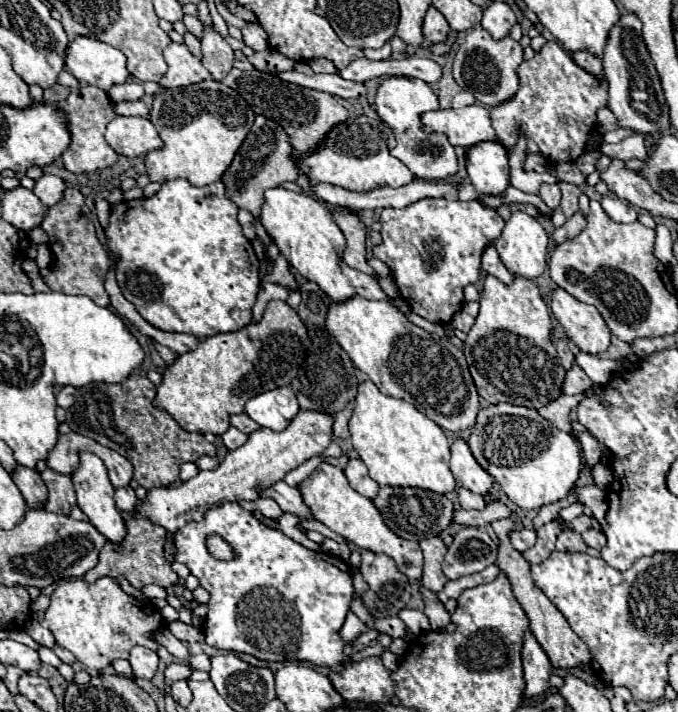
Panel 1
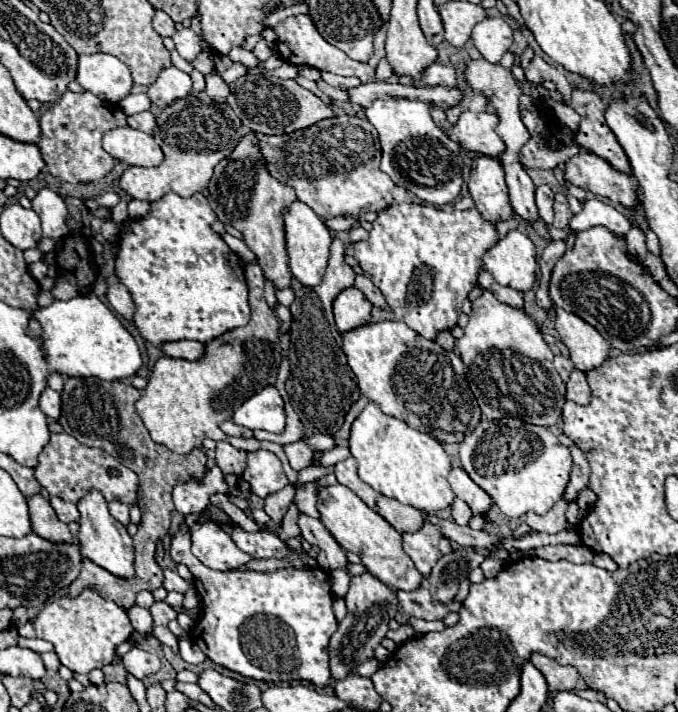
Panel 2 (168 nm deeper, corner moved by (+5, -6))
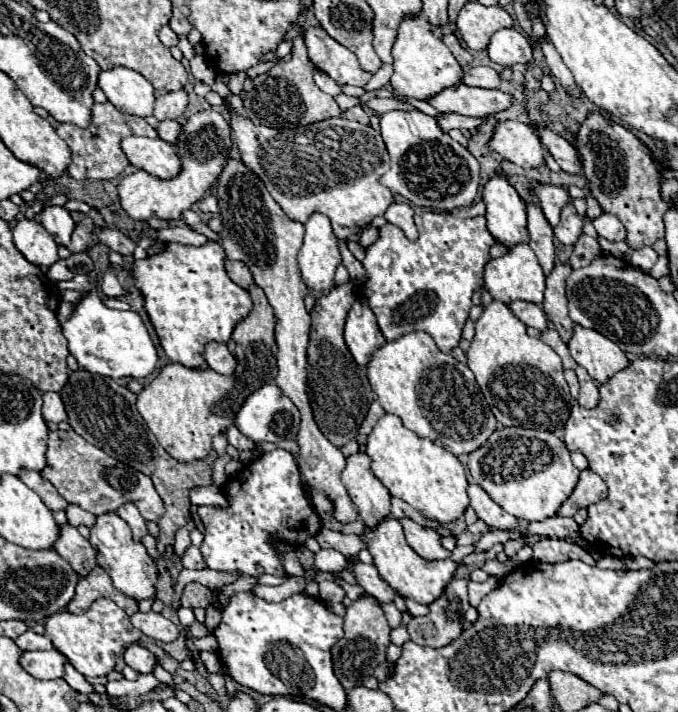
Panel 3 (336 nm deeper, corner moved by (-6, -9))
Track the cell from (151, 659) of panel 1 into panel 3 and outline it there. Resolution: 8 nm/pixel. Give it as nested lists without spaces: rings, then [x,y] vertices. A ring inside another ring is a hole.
[[[139,644],[127,646],[125,652],[123,652],[123,660],[125,660],[127,666],[131,666],[139,674],[149,674],[153,670],[153,666],[157,664],[155,654],[149,652],[147,648],[139,646]]]

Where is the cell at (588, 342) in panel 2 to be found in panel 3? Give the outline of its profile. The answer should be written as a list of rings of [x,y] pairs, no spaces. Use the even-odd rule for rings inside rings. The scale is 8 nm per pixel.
[[[575,326],[575,334],[569,342],[569,352],[573,360],[583,366],[599,384],[605,384],[615,372],[629,366],[625,352],[615,342],[595,330],[581,326]]]

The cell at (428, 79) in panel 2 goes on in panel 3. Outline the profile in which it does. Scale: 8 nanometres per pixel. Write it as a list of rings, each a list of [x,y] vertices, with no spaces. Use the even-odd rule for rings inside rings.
[[[477,66],[465,72],[463,82],[467,86],[479,86],[479,88],[499,88],[501,86],[501,76],[489,68],[489,66]]]

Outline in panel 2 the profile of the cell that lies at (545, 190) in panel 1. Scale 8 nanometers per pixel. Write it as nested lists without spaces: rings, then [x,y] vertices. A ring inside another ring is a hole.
[[[548,185],[536,187],[536,205],[538,205],[540,217],[542,217],[546,223],[552,223],[552,219],[554,219],[552,203],[554,203],[554,191],[552,191]]]

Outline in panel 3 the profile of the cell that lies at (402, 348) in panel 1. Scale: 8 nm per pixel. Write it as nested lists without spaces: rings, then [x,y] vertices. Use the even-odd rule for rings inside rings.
[[[411,332],[379,348],[367,364],[367,378],[379,404],[397,414],[405,428],[443,446],[453,456],[481,448],[495,430],[495,416],[467,364],[441,352],[425,332]]]

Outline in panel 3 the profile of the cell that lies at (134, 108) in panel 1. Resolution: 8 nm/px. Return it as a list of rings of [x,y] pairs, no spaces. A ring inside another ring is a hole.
[[[165,120],[165,122],[159,122],[159,126],[157,126],[159,138],[169,142],[169,144],[175,144],[181,132],[183,132],[183,128],[181,128],[181,124],[177,120]]]

